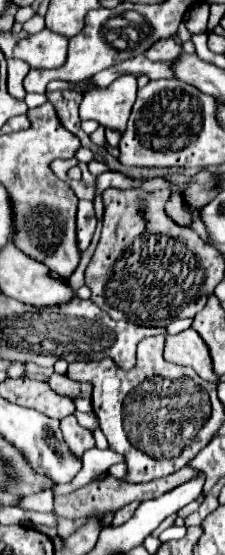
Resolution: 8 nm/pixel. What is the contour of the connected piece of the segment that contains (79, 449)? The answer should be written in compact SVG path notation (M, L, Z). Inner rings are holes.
M66 416L60 420L60 430L62 430L62 436L64 436L64 442L68 444L70 452L80 458L88 448L94 448L96 442L94 442L94 434L86 428L82 428L76 420L76 416Z

